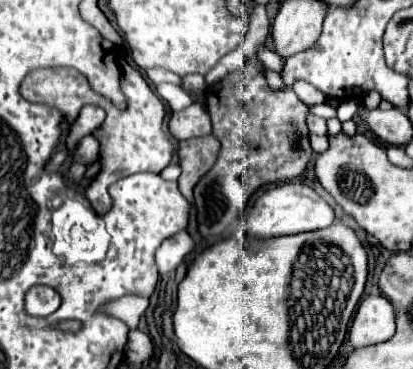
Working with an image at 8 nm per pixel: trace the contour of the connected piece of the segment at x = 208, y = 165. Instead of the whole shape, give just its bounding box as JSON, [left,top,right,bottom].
[178,135,220,203]

